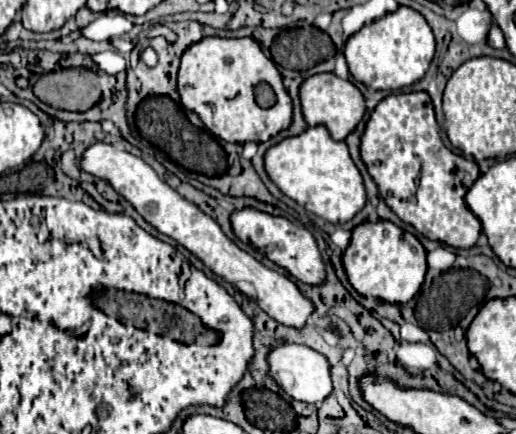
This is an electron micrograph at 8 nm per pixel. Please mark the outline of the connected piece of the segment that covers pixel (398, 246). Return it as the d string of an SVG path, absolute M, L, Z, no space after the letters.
M364 221L352 229L350 245L342 253L342 265L350 285L360 295L388 303L406 303L418 293L424 281L426 249L412 233L400 229L392 221Z

